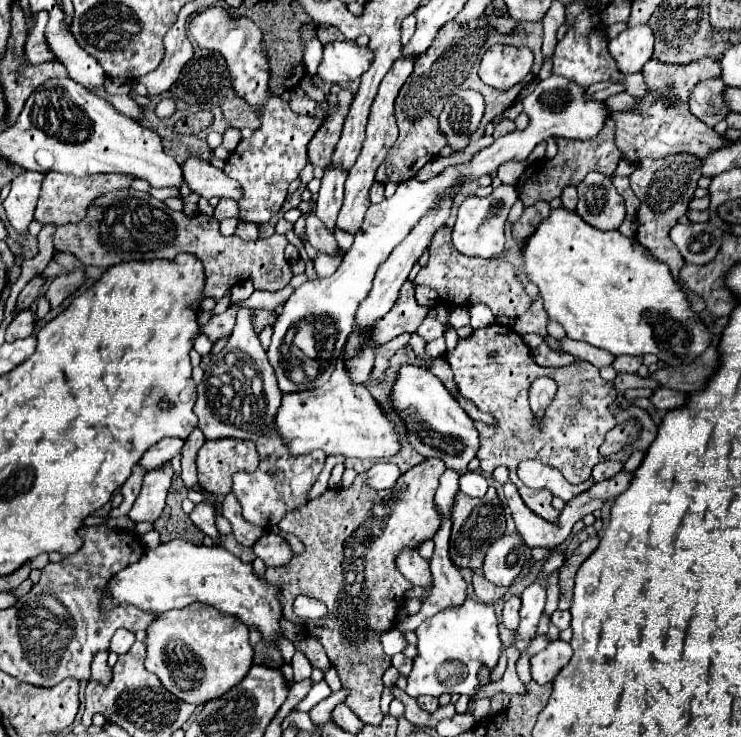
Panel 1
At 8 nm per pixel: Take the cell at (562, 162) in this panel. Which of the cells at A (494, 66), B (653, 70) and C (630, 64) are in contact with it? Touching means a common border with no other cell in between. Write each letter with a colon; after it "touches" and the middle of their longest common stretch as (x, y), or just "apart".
A: apart
B: touches (614, 137)
C: apart

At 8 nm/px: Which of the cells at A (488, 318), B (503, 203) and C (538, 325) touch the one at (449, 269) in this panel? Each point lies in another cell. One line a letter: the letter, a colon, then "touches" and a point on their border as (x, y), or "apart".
A: touches (486, 305)
B: touches (466, 254)
C: touches (526, 310)

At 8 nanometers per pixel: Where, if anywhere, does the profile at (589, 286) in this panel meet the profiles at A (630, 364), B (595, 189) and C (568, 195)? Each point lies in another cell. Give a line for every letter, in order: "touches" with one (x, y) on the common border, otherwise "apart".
A: touches (629, 354)
B: touches (591, 225)
C: touches (568, 209)

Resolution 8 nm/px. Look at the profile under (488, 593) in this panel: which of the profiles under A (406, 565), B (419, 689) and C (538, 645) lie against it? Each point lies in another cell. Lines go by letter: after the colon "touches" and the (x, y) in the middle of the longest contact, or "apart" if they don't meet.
A: apart
B: touches (485, 602)
C: apart

